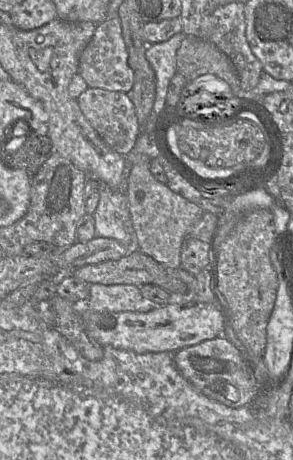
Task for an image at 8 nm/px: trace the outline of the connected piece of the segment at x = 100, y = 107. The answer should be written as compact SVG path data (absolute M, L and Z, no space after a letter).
M88 87L78 98L78 105L103 141L113 150L128 155L134 148L140 134L135 107L127 93Z

